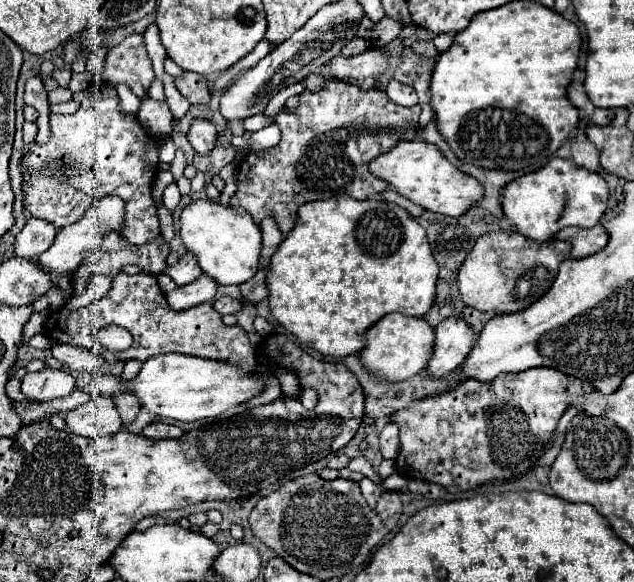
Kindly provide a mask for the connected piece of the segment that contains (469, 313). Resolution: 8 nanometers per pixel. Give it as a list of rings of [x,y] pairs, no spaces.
[[[469,306],[463,310],[463,318],[471,324],[475,336],[479,336],[479,332],[483,330],[483,326],[485,326],[493,316],[495,316],[495,314],[483,314],[483,312],[479,312],[479,310],[471,310]]]

